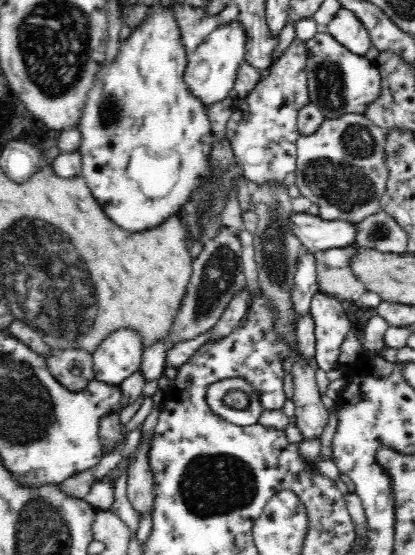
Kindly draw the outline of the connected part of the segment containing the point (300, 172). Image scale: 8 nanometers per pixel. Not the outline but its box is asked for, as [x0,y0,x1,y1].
[293,112,388,224]

